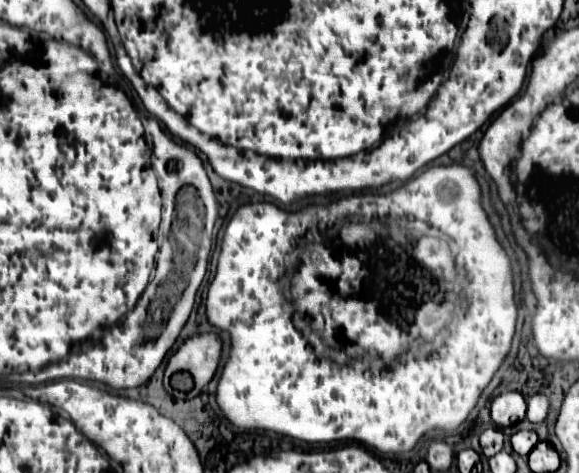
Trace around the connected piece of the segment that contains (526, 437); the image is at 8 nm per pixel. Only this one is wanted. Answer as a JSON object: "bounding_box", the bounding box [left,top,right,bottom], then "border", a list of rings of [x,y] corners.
{"bounding_box":[511,431,537,455],"border":[[[519,431],[511,437],[511,445],[513,445],[513,451],[519,453],[519,455],[527,455],[535,445],[537,445],[537,433],[535,431]]]}

